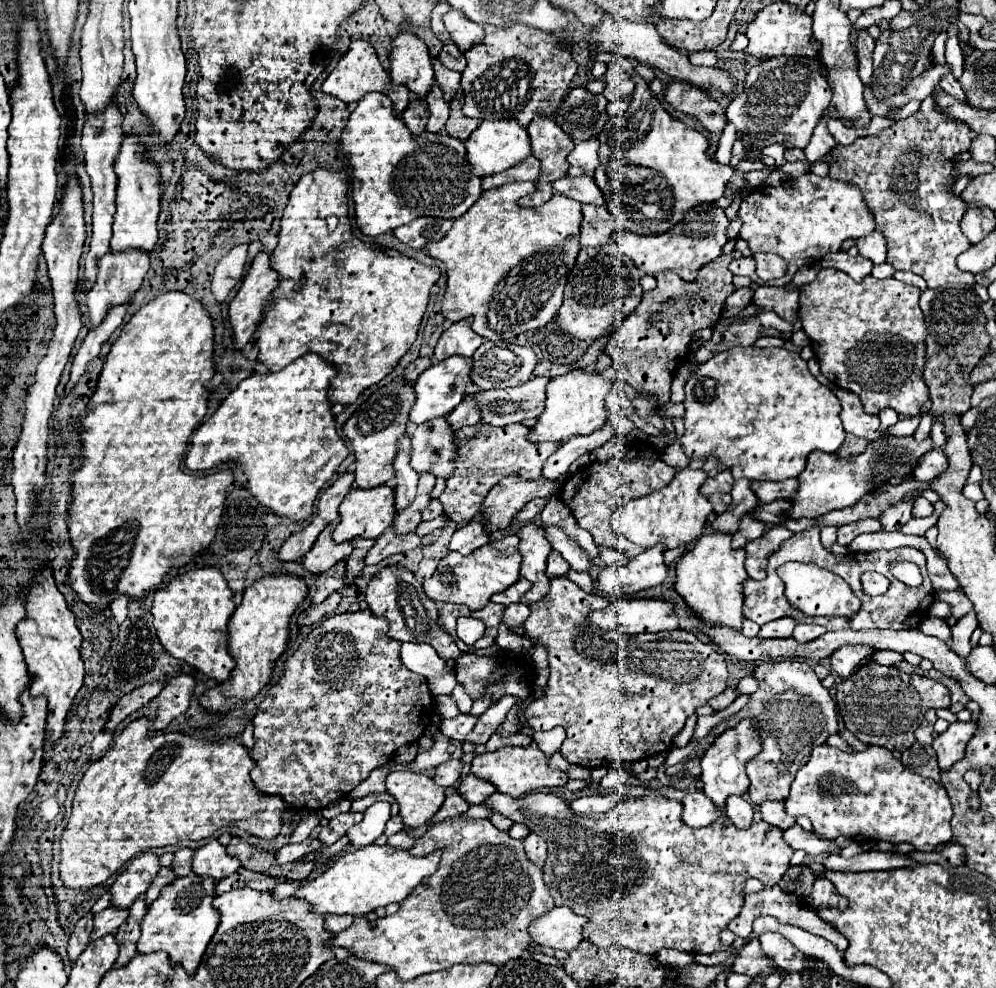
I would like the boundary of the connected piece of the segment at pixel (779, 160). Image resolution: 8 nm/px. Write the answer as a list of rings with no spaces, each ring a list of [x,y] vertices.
[[[772,144],[772,146],[766,146],[766,148],[762,150],[762,154],[764,154],[764,156],[772,156],[778,166],[786,162],[786,160],[784,160],[784,152],[786,152],[786,146],[784,146],[784,144]]]

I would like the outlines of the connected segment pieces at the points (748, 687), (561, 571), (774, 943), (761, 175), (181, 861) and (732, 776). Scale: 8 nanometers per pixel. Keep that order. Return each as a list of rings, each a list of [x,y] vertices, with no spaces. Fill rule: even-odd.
[[[750,674],[738,682],[738,694],[754,694],[756,690],[758,690],[758,678],[754,674]]]
[[[552,550],[548,556],[548,566],[546,566],[546,574],[548,578],[556,578],[556,576],[564,576],[570,572],[570,564],[556,552]]]
[[[762,934],[760,936],[760,944],[766,956],[770,956],[776,966],[784,968],[786,972],[794,972],[794,970],[804,970],[810,968],[812,958],[808,958],[806,954],[802,954],[788,938],[784,938],[782,934]]]
[[[765,168],[764,170],[755,170],[749,172],[736,171],[735,174],[743,175],[748,184],[750,184],[752,188],[756,188],[762,186],[764,181],[766,180],[768,174],[771,172],[770,169]]]
[[[192,848],[176,850],[174,860],[172,860],[172,870],[176,872],[176,876],[188,876],[192,872],[192,858],[194,858]]]
[[[750,716],[746,720],[740,720],[734,728],[728,728],[724,730],[720,736],[716,736],[716,740],[708,746],[708,750],[704,752],[704,756],[700,758],[700,766],[702,766],[702,774],[700,774],[700,780],[704,782],[704,794],[718,806],[718,808],[724,808],[724,800],[730,796],[730,794],[738,794],[742,796],[748,786],[750,786],[750,780],[748,780],[748,774],[746,774],[746,764],[758,756],[758,752],[762,750],[762,738],[758,734],[758,728],[756,728],[756,718]]]

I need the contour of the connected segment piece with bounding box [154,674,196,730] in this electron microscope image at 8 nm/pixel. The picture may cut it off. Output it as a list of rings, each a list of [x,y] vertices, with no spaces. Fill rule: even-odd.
[[[180,674],[176,678],[170,678],[168,684],[164,686],[164,692],[160,692],[160,704],[158,704],[158,714],[154,720],[154,728],[162,730],[174,720],[178,714],[184,714],[190,706],[190,698],[194,694],[196,680],[194,676]]]

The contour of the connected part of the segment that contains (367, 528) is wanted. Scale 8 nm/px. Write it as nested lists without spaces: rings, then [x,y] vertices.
[[[392,486],[376,488],[352,488],[340,504],[340,524],[334,530],[336,542],[346,542],[356,536],[378,538],[386,528],[392,526],[396,516],[394,508],[396,490]]]

